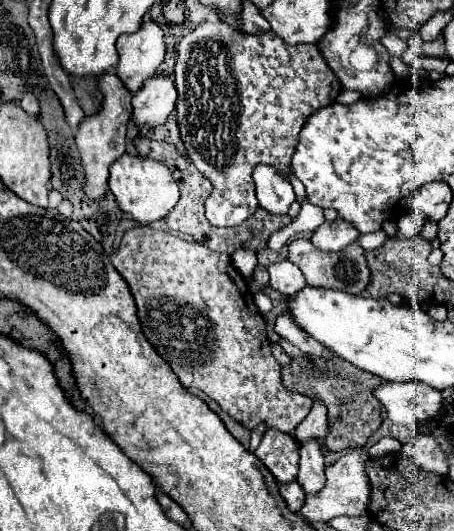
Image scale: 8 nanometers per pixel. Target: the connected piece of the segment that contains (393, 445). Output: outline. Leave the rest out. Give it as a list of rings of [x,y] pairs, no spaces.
[[[385,437],[369,448],[368,453],[370,458],[382,457],[390,453],[399,453],[401,446],[398,440],[391,437]]]

